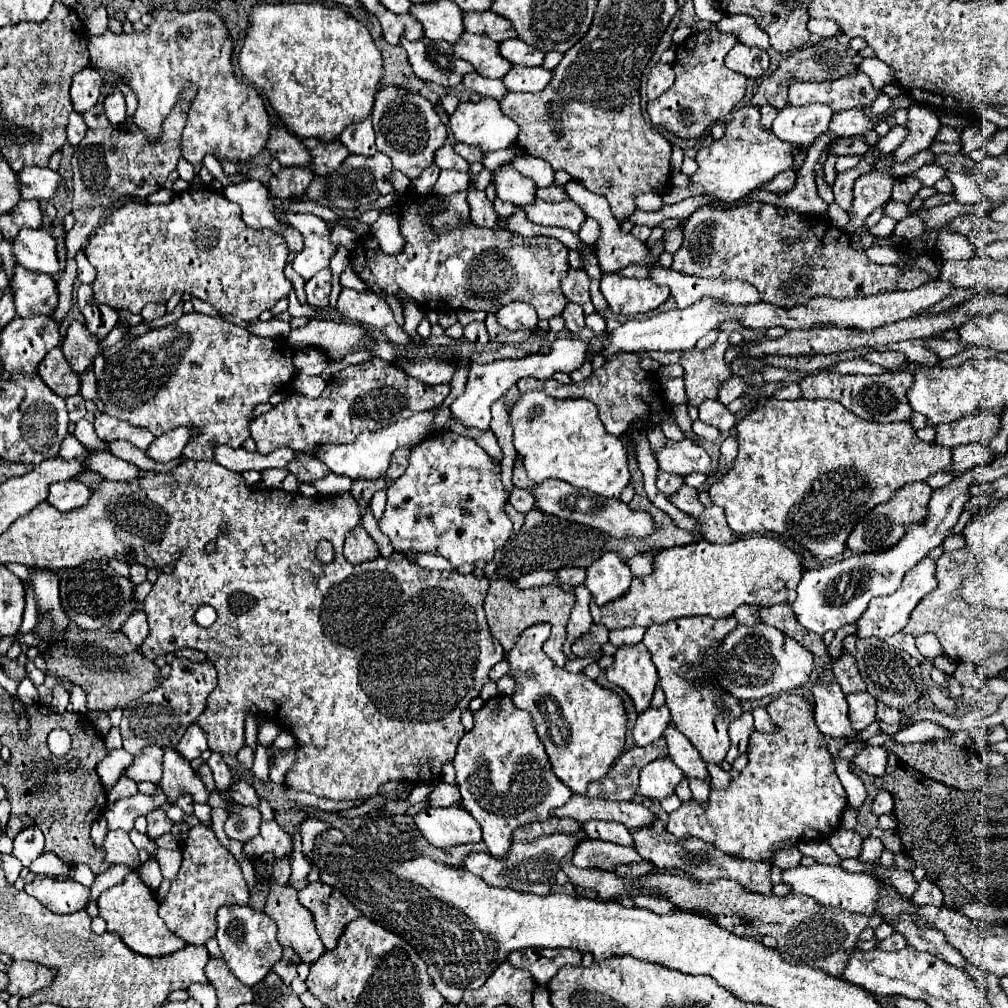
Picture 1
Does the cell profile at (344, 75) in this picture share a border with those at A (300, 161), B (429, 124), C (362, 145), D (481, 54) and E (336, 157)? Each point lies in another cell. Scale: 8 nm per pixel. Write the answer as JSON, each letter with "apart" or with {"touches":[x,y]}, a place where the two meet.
{"A":{"touches":[291,132]},"B":{"touches":[373,102]},"C":{"touches":[352,123]},"D":"apart","E":{"touches":[319,139]}}

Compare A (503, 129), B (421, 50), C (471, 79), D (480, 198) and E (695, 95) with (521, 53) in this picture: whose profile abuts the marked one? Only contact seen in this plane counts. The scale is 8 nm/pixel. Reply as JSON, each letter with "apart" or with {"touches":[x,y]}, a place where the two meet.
{"A":"apart","B":"apart","C":"apart","D":"apart","E":"apart"}

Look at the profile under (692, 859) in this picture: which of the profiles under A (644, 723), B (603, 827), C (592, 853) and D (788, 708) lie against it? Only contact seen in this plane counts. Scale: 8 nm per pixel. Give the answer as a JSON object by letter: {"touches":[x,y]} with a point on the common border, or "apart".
{"A":"apart","B":{"touches":[631,837]},"C":{"touches":[640,853]},"D":{"touches":[716,847]}}

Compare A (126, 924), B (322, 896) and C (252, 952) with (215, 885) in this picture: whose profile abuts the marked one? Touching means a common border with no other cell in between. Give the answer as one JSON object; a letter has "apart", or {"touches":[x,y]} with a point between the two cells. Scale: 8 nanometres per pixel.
{"A":{"touches":[167,926]},"B":"apart","C":{"touches":[219,908]}}

